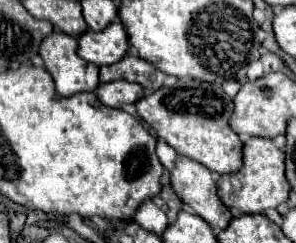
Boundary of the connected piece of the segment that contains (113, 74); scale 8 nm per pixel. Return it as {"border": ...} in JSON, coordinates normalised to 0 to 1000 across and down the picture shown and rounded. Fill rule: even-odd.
{"border":[[[436,210],[429,235],[402,251],[402,267],[334,276],[334,300],[341,300],[341,342],[416,325],[416,333],[470,342],[490,366],[490,383],[524,374],[524,276],[490,243],[463,235],[449,210]]]}

